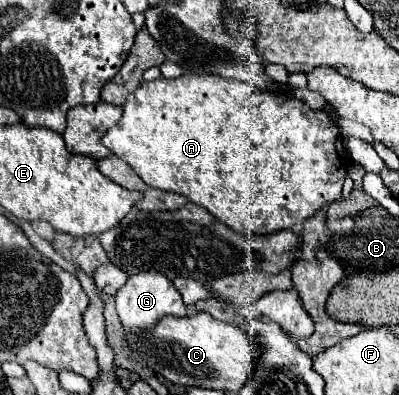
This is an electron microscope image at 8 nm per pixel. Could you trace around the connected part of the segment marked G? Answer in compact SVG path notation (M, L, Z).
M136 273L128 279L128 283L116 293L116 311L128 333L136 335L140 329L150 329L162 317L186 317L186 305L174 287L174 283L162 273Z

